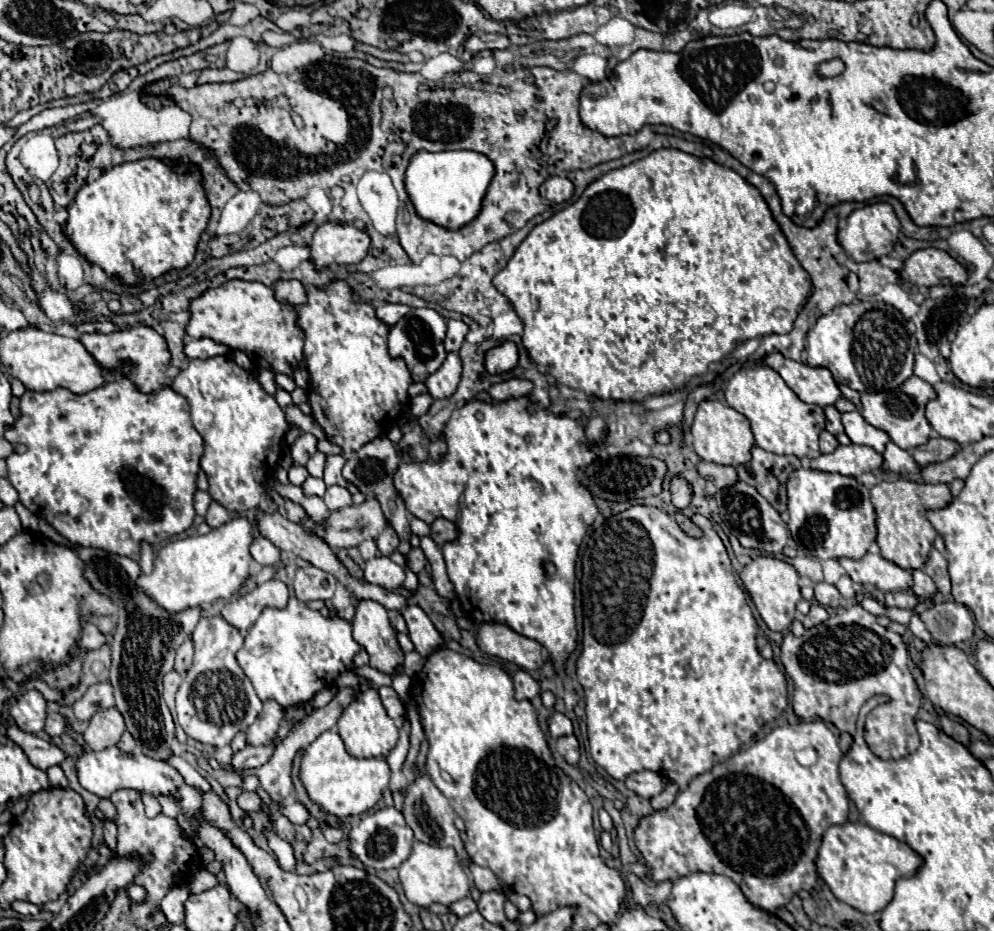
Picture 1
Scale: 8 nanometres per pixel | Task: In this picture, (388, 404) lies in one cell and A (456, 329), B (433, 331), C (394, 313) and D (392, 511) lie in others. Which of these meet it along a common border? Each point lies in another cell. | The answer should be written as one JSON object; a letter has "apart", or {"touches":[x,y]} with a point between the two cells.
{"A":"apart","B":{"touches":[397,357]},"C":{"touches":[380,319]},"D":{"touches":[366,443]}}

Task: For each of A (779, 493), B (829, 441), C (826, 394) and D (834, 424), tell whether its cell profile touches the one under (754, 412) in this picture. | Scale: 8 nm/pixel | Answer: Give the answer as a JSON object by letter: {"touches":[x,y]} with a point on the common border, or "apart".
{"A":{"touches":[778,453]},"B":{"touches":[818,441]},"C":{"touches":[791,388]},"D":{"touches":[825,418]}}

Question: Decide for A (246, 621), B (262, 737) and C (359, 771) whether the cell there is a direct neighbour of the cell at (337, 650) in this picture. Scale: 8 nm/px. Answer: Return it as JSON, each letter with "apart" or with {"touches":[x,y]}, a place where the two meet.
{"A":{"touches":[266,607]},"B":{"touches":[276,702]},"C":"apart"}

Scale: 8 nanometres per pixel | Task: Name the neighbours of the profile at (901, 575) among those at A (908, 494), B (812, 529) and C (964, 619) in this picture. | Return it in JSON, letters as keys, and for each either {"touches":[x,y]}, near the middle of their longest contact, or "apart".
{"A":{"touches":[894,563]},"B":{"touches":[853,558]},"C":"apart"}

